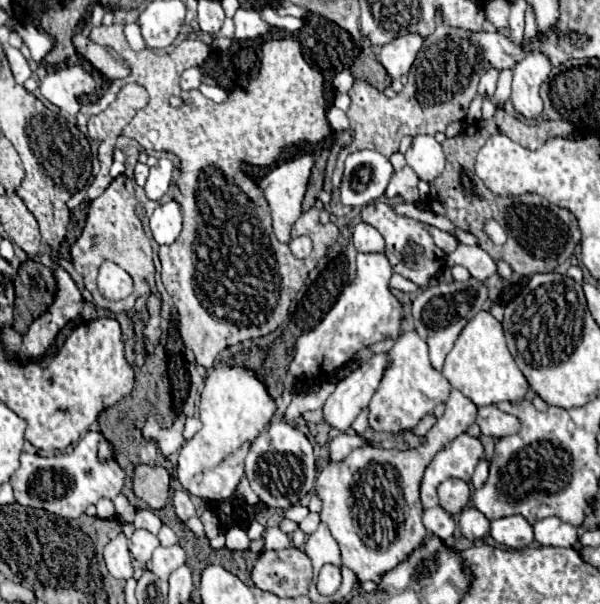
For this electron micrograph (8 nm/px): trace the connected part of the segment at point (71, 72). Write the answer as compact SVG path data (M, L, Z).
M69 65L45 75L45 79L41 79L39 91L61 111L77 115L81 109L79 99L97 93L99 85L81 65Z

